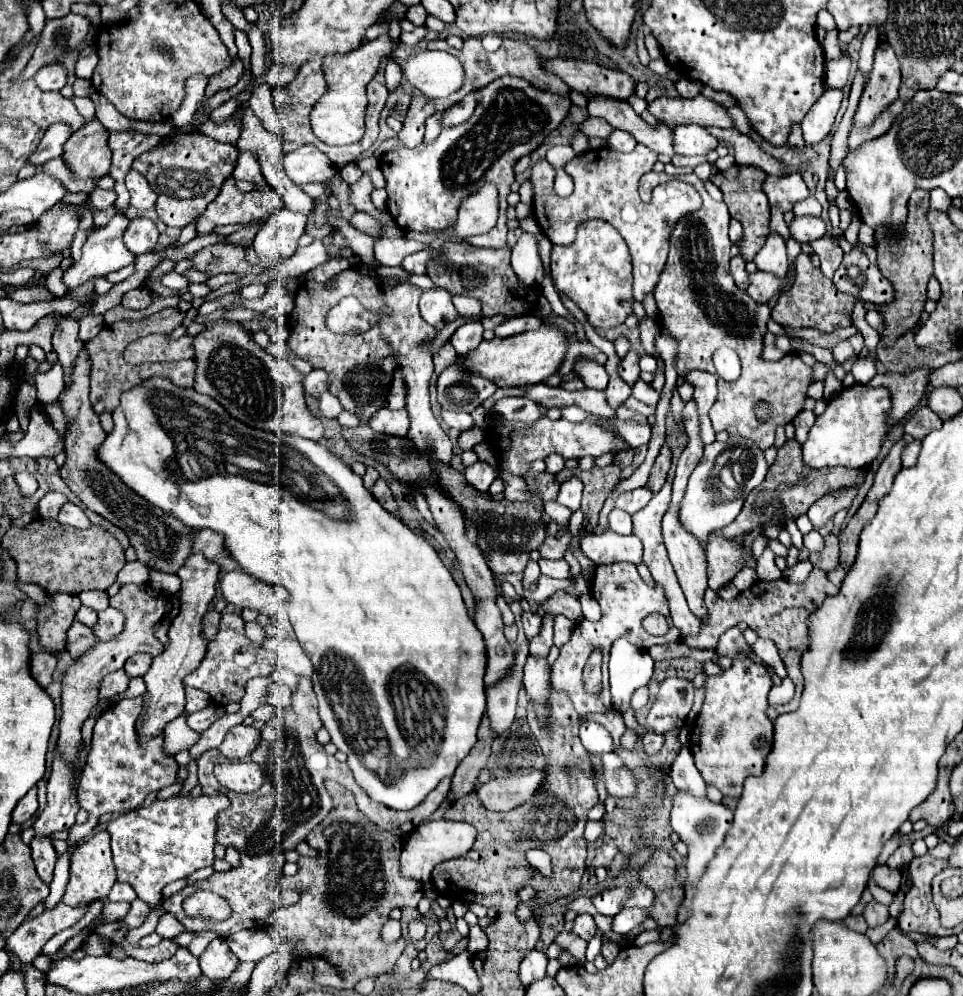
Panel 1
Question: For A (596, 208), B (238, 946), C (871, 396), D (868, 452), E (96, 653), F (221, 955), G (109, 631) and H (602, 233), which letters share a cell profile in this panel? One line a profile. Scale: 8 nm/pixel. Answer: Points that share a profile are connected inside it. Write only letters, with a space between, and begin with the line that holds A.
A
B
C D
E
F
G
H

